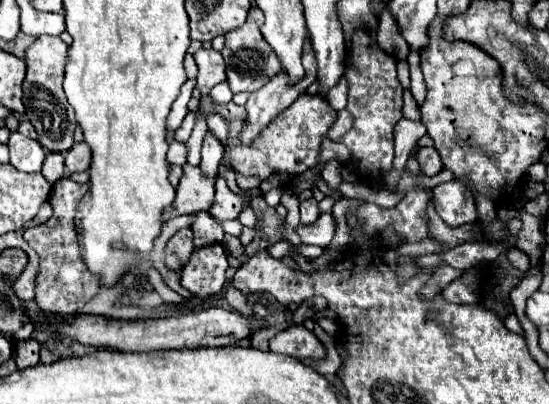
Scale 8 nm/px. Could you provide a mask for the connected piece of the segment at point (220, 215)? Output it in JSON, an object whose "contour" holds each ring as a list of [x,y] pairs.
{"contour":[[[220,177],[216,181],[216,195],[212,201],[212,207],[208,209],[208,213],[216,219],[216,221],[230,221],[230,219],[238,219],[238,215],[242,213],[244,207],[250,205],[250,197],[240,197],[238,193],[230,191],[226,181]]]}

